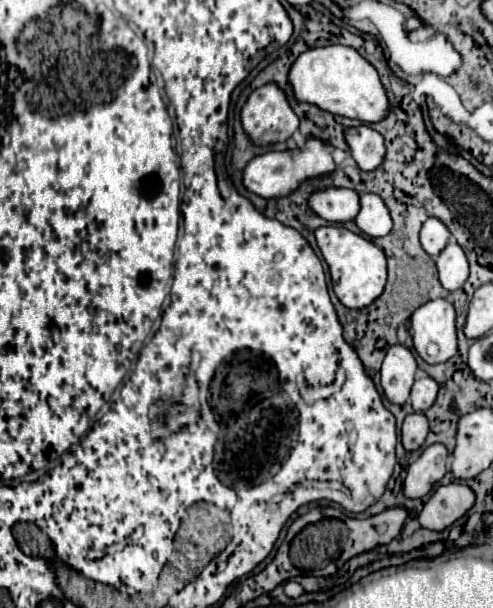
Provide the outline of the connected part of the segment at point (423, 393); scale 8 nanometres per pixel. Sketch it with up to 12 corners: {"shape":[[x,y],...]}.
{"shape":[[429,375],[415,381],[409,403],[425,411],[435,403],[439,383]]}

